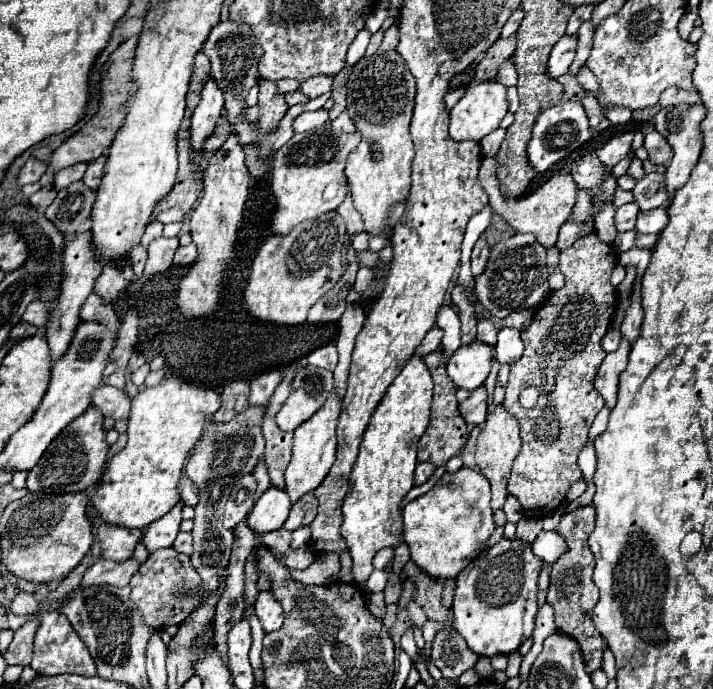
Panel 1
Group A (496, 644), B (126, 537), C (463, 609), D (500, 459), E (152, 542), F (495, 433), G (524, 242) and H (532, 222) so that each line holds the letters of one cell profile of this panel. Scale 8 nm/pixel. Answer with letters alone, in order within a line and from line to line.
A C
B
D F
E
G
H

